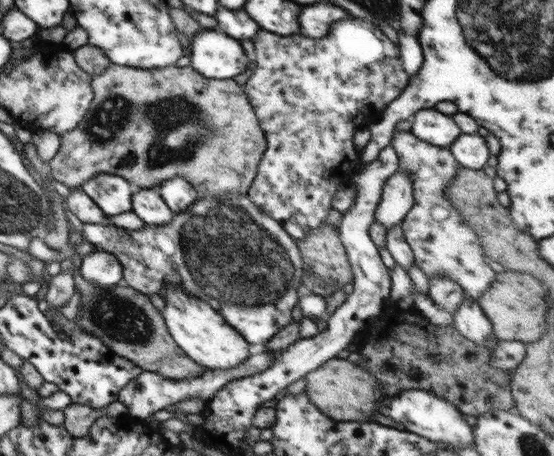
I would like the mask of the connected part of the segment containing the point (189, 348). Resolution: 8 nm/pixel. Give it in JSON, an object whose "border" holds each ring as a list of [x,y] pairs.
{"border":[[[170,287],[163,293],[163,315],[173,341],[196,363],[208,370],[229,370],[248,359],[249,344],[209,303],[186,293],[180,287]]]}

